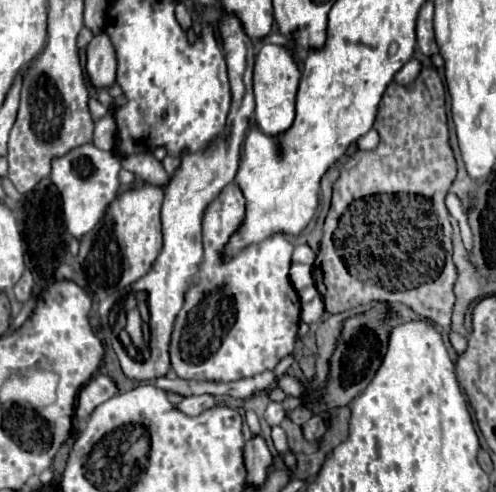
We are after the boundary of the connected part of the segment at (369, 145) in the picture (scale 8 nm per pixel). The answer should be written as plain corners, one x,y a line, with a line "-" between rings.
373,128
363,138
359,138
359,148
361,150
373,150
377,144
379,144
379,134

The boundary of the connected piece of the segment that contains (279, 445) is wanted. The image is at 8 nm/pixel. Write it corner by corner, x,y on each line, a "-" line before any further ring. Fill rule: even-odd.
274,426
271,432
271,438
275,448
283,453
288,451
288,443
285,432
280,426

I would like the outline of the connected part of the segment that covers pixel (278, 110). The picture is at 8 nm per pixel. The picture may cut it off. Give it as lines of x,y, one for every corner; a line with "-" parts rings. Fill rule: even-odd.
289,40
289,46
263,44
255,56
255,76
253,76
253,88
257,100
255,122
269,136
277,136
285,132
295,118
295,94
301,78
301,70
293,60
295,48
297,48
295,40

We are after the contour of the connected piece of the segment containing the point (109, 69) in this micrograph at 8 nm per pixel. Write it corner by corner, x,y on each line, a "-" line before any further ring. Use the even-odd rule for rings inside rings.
105,32
97,34
89,46
87,46
87,64
85,64
87,76
91,84
101,90
101,88
111,88
115,84
115,74
117,74
117,60
115,60
115,50
111,46
111,40

